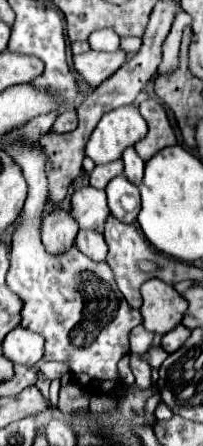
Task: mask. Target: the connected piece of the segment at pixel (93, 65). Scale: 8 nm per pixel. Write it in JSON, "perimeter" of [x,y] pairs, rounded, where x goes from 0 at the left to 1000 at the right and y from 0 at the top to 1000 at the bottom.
{"perimeter":[[[438,114],[438,119],[360,128],[360,150],[409,173],[409,182],[448,200],[468,200],[527,173],[547,173],[616,137],[626,137],[626,123],[606,114],[576,114],[576,119]]]}

